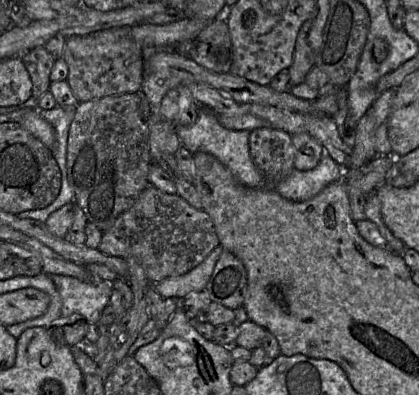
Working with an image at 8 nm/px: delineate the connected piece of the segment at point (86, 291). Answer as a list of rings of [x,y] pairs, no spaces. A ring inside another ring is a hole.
[[[52,274],[49,277],[61,298],[61,316],[68,317],[77,313],[85,318],[87,324],[98,324],[102,311],[109,305],[112,285],[101,280],[89,282],[65,275]]]

